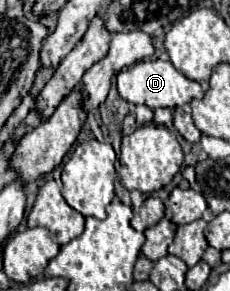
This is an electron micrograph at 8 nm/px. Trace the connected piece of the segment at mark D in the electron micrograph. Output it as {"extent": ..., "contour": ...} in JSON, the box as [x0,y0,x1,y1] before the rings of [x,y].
{"extent":[118,60,202,108],"contour":[[[142,60],[118,72],[118,92],[130,104],[146,104],[148,108],[178,108],[194,98],[200,98],[202,86],[184,74],[180,74],[172,62],[164,60]]]}

